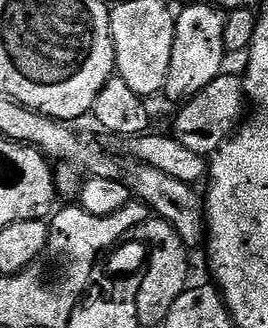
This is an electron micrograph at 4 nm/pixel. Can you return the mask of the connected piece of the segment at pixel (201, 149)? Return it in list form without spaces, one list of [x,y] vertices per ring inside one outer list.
[[[223,72],[218,78],[211,80],[207,88],[203,88],[178,109],[181,111],[173,122],[172,137],[177,138],[179,144],[183,144],[183,148],[191,148],[191,152],[202,156],[212,156],[224,142],[228,142],[233,137],[235,131],[242,125],[246,117],[245,106],[247,110],[242,79],[238,75],[236,78],[229,72]]]

